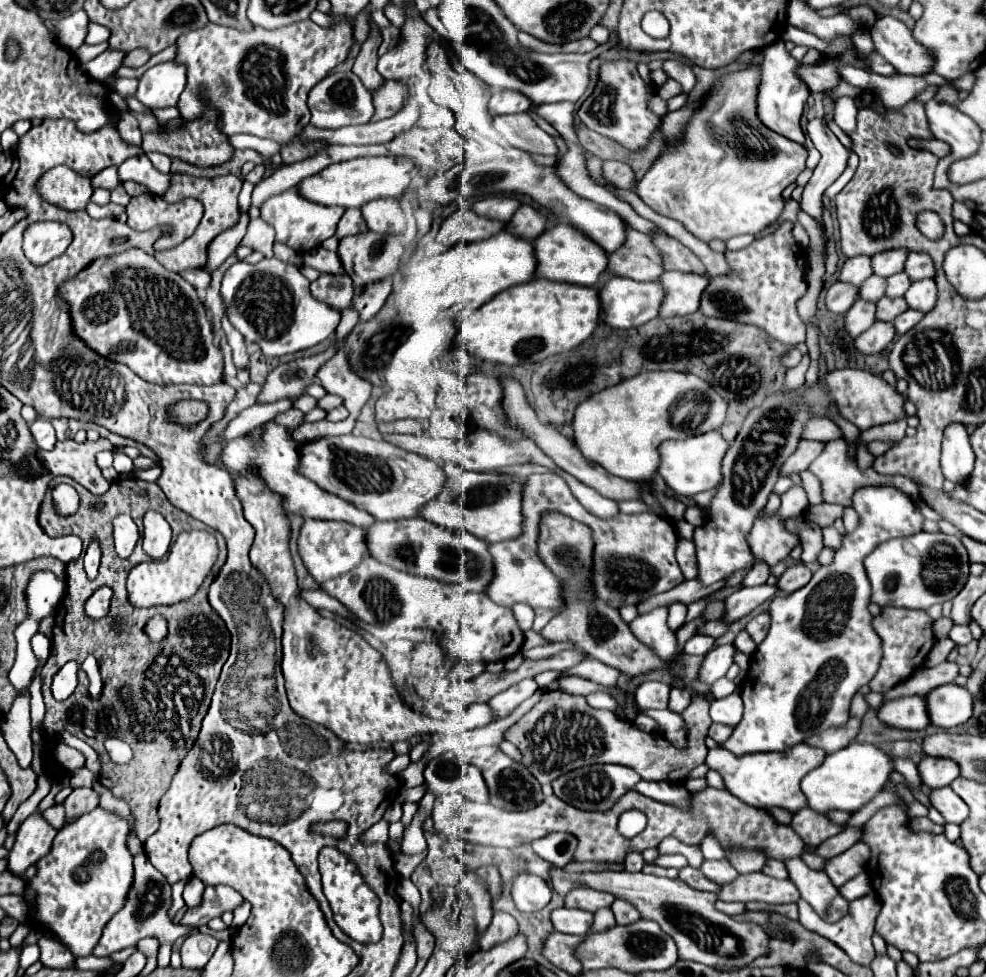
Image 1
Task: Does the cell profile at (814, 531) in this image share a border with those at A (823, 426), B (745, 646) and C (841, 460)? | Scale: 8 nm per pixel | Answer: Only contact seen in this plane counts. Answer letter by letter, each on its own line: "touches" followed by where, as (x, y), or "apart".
A: apart
B: apart
C: apart

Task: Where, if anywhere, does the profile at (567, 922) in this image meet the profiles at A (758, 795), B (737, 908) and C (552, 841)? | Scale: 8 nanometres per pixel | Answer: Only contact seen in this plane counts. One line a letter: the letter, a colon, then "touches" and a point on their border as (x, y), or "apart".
A: apart
B: apart
C: apart

